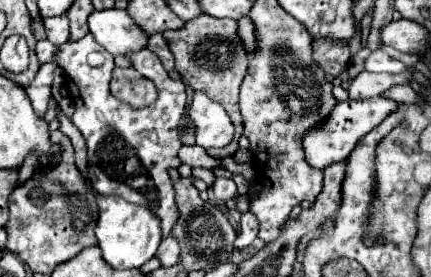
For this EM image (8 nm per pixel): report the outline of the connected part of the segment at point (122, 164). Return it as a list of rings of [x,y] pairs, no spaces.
[[[91,33],[77,43],[67,41],[59,47],[43,39],[37,43],[35,53],[40,65],[51,61],[57,63],[57,67],[65,73],[65,81],[69,81],[69,97],[75,105],[71,121],[87,141],[89,177],[93,187],[101,195],[119,195],[153,211],[161,219],[163,237],[167,237],[179,219],[169,169],[177,169],[181,165],[177,151],[181,149],[179,121],[187,103],[185,85],[169,77],[153,51],[143,49],[139,73],[155,83],[157,99],[147,107],[135,109],[111,95],[109,81],[113,73],[113,55],[101,49]]]

